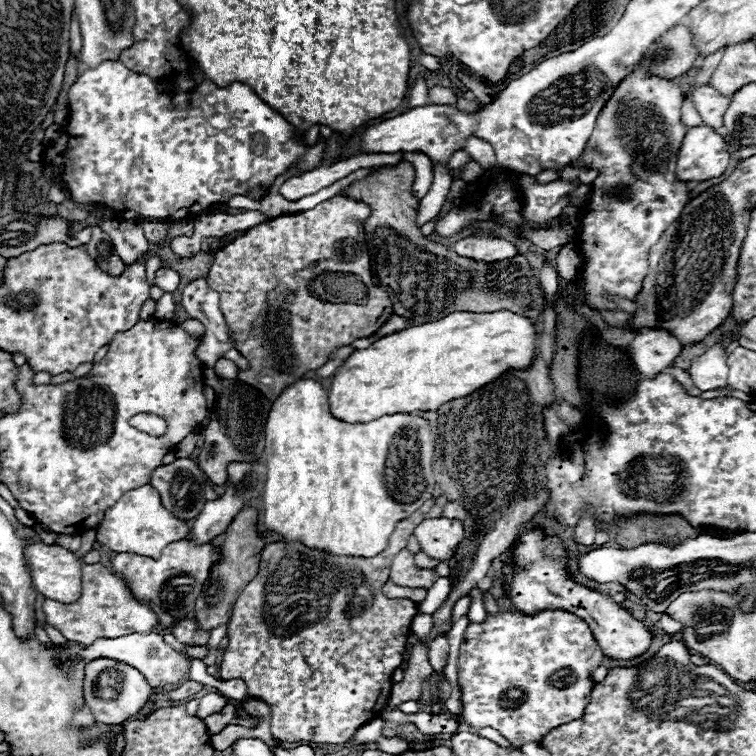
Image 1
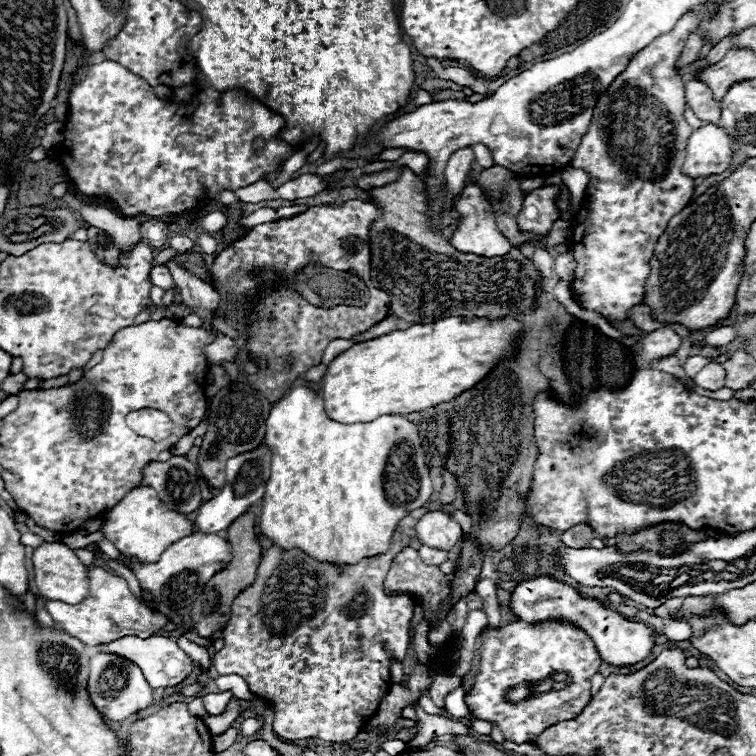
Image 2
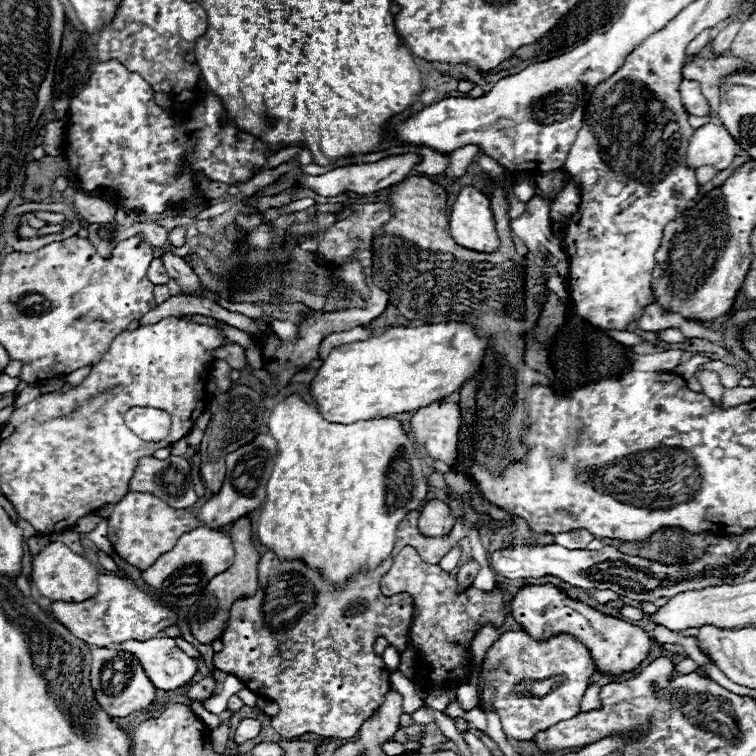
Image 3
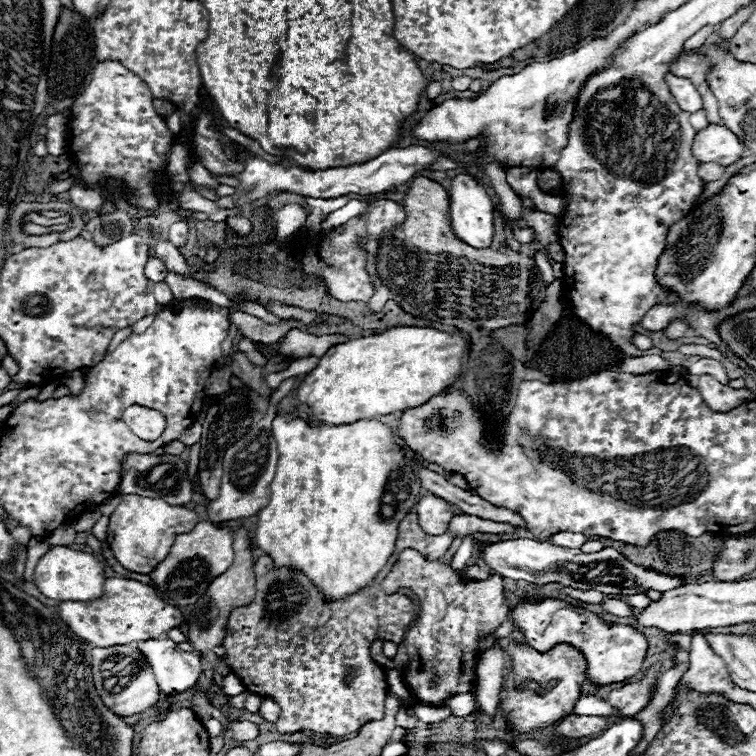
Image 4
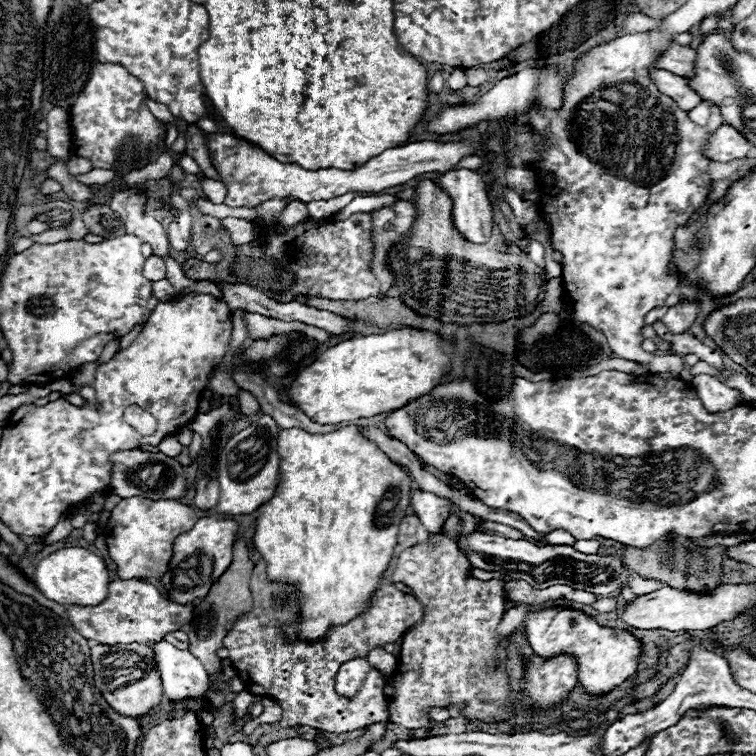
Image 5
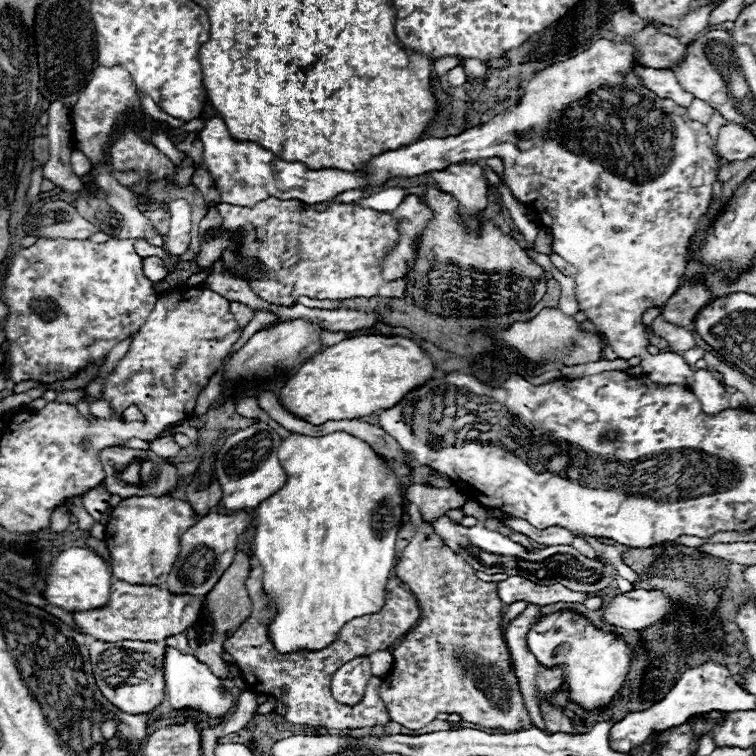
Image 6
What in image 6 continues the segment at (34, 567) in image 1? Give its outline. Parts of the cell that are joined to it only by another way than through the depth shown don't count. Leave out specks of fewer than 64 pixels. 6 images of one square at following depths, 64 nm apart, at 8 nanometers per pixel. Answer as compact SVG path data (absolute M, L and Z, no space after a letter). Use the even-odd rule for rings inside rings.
M68 548L60 552L42 574L44 580L44 598L68 612L102 608L110 598L112 572L108 564L88 548Z

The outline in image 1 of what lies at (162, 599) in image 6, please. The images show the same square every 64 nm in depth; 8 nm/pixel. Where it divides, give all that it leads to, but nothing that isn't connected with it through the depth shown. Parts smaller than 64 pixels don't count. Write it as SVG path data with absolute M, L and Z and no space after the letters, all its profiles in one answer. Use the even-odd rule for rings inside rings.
M88 530L82 534L82 544L80 548L74 552L78 556L80 568L82 568L82 594L76 602L72 604L64 604L64 602L56 602L56 600L44 600L42 602L42 610L46 614L46 622L50 626L54 626L56 630L60 630L60 634L70 640L76 642L80 646L90 646L96 638L118 638L118 636L126 636L132 632L152 632L152 628L156 626L158 618L152 610L148 610L148 606L138 604L126 582L118 576L114 576L106 566L102 564L86 564L84 562L84 554L86 554L86 546L94 546L96 544L96 530Z

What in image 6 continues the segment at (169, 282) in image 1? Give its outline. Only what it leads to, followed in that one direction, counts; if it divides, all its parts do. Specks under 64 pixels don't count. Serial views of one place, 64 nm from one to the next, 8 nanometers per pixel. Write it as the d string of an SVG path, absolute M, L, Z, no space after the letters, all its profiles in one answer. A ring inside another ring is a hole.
M148 256L148 258L144 258L144 272L146 272L146 278L152 280L152 282L160 282L160 280L166 278L164 262L162 262L158 256Z

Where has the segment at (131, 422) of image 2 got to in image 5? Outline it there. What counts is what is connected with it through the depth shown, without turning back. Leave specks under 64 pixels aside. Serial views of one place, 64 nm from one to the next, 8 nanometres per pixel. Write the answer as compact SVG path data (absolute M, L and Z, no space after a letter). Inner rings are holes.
M128 408L128 410L124 412L124 420L126 420L130 426L134 426L142 436L154 434L154 432L156 432L156 426L158 426L158 422L152 418L152 414L148 414L148 412L142 410L142 408Z

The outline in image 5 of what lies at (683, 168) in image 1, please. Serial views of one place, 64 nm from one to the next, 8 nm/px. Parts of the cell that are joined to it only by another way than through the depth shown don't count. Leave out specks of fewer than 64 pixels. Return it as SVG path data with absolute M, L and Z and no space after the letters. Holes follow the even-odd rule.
M724 124L716 132L708 134L704 154L706 154L706 158L710 158L714 162L732 162L738 158L746 158L750 148L752 148L752 144L740 132L736 132L732 126Z

